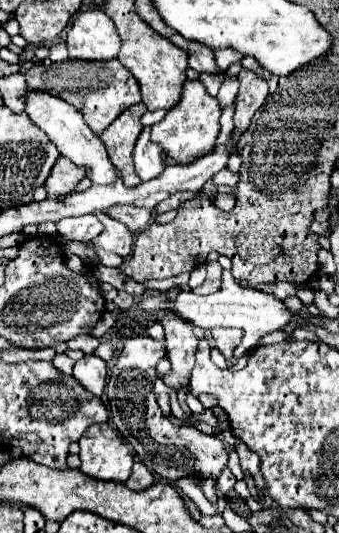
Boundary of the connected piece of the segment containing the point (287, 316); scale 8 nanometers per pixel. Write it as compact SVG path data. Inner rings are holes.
M230 269L223 270L221 281L221 289L213 295L201 297L201 295L193 295L191 291L179 293L175 299L167 299L167 295L147 295L139 301L139 309L143 313L173 311L181 319L193 323L195 327L203 327L203 329L211 329L211 327L239 327L239 329L243 329L244 342L241 342L240 346L235 349L233 353L235 359L254 350L258 346L259 339L265 337L267 333L283 331L293 321L293 311L289 311L283 305L283 301L279 301L275 295L267 295L257 289L241 287L239 283L235 283L235 277L231 275Z

